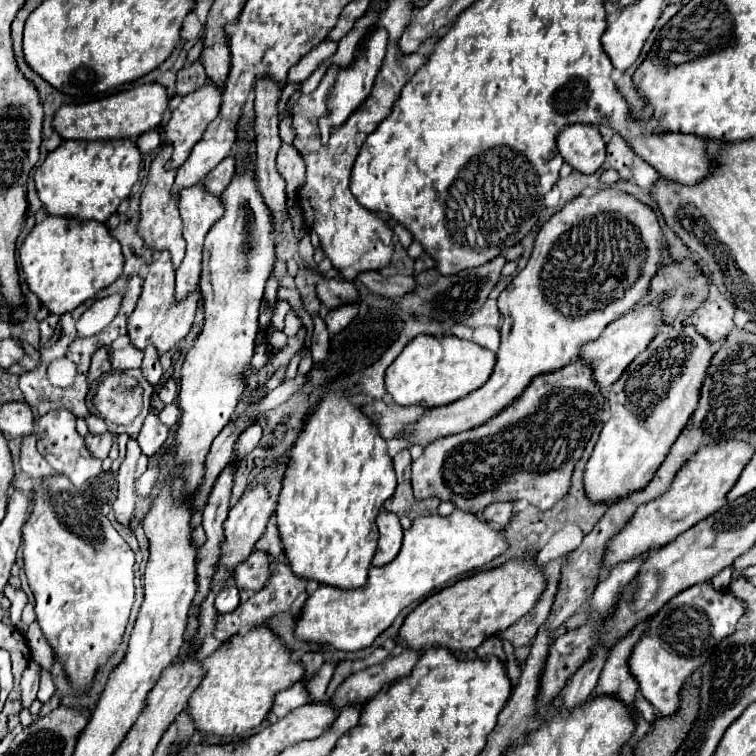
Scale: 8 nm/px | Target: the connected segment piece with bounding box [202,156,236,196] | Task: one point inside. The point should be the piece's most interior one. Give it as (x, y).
(219, 178)

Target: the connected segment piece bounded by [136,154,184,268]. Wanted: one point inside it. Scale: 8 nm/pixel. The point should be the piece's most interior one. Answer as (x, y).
(159, 226)

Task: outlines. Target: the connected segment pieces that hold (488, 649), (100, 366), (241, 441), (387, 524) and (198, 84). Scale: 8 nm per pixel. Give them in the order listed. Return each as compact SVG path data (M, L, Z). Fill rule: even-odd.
M492 636L490 640L482 642L482 646L476 648L476 656L478 658L486 658L486 656L496 656L498 660L506 662L506 654L504 654L504 648L502 644L496 644L496 636Z
M98 348L98 350L92 354L92 362L90 362L90 370L88 370L88 382L98 380L100 376L108 374L110 370L112 370L112 368L110 368L110 360L108 360L106 348Z
M252 424L250 428L246 428L246 430L240 434L240 438L236 440L234 456L244 458L248 452L252 452L252 450L258 446L260 438L262 438L262 430L260 430L260 426L258 426L258 424Z
M386 510L380 512L376 518L376 524L380 530L380 540L378 540L378 550L372 560L372 566L386 566L400 552L404 532L394 512L386 512Z
M194 62L194 64L178 70L174 94L186 96L186 94L202 88L202 84L206 84L206 74L204 74L204 68L202 68L202 62Z

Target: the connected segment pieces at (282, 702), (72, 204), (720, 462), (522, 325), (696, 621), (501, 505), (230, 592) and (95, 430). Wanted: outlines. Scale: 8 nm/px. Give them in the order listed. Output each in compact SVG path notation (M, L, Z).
M300 680L292 688L276 694L272 712L274 714L288 714L288 712L292 712L294 708L298 708L298 706L302 706L306 702L308 702L308 694L304 690L304 680Z
M66 140L46 156L34 174L36 192L50 216L106 222L138 182L140 162L142 156L132 140Z
M724 442L724 444L700 448L678 470L678 474L672 480L672 486L662 496L646 504L640 504L634 516L630 518L630 522L626 522L626 526L608 540L608 546L602 558L602 568L612 570L620 562L638 558L644 552L654 548L662 548L668 542L672 542L676 536L686 532L688 528L696 526L700 520L720 510L726 504L726 494L732 490L732 486L740 478L752 454L754 454L754 448L746 442Z
M606 188L594 196L580 194L574 200L566 202L566 206L542 226L526 268L518 276L514 276L512 286L508 284L508 288L498 298L498 310L504 318L504 324L500 328L502 344L496 352L496 366L490 380L470 396L456 400L454 404L438 406L424 412L418 422L410 424L410 428L404 428L402 440L406 442L406 446L428 446L438 438L482 426L486 420L490 420L492 416L502 412L502 408L508 408L518 396L522 396L534 376L556 372L562 366L574 362L582 344L598 338L606 324L630 312L638 304L638 300L648 294L650 280L658 272L658 266L670 260L664 244L666 240L662 230L658 228L654 210L618 188Z
M702 582L674 596L650 618L648 630L632 648L628 668L638 680L640 694L658 710L658 714L670 716L678 710L678 692L686 678L706 662L712 646L734 632L734 626L744 612L746 606L742 600L734 598L730 592L714 590L710 582Z
M494 502L486 510L482 510L480 516L482 518L486 516L486 520L490 524L494 524L494 528L500 528L502 530L508 524L510 516L512 516L512 506L514 506L512 502Z
M226 586L222 592L218 592L218 600L214 602L214 608L218 608L220 614L232 612L240 604L240 592L236 586Z
M88 414L88 416L86 416L86 424L88 424L88 430L90 430L92 434L102 434L102 432L108 430L106 424L104 424L104 420L98 418L98 416L94 416L94 414Z

